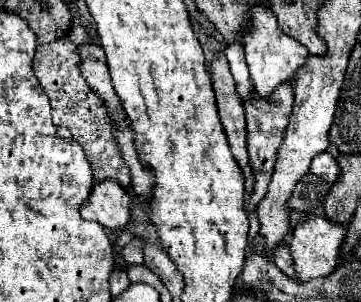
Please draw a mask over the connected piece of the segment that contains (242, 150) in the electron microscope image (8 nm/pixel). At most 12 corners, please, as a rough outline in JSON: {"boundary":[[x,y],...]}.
{"boundary":[[224,53],[210,65],[220,121],[232,155],[246,177],[246,151],[244,107]]}

